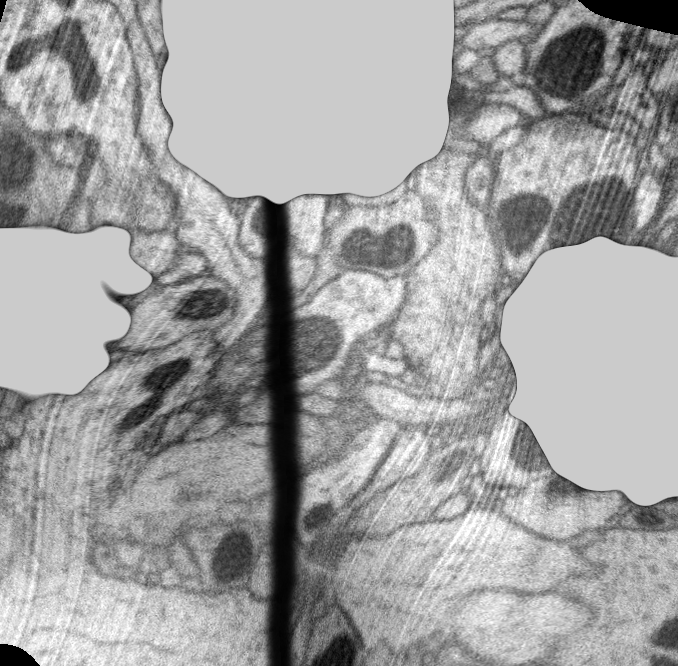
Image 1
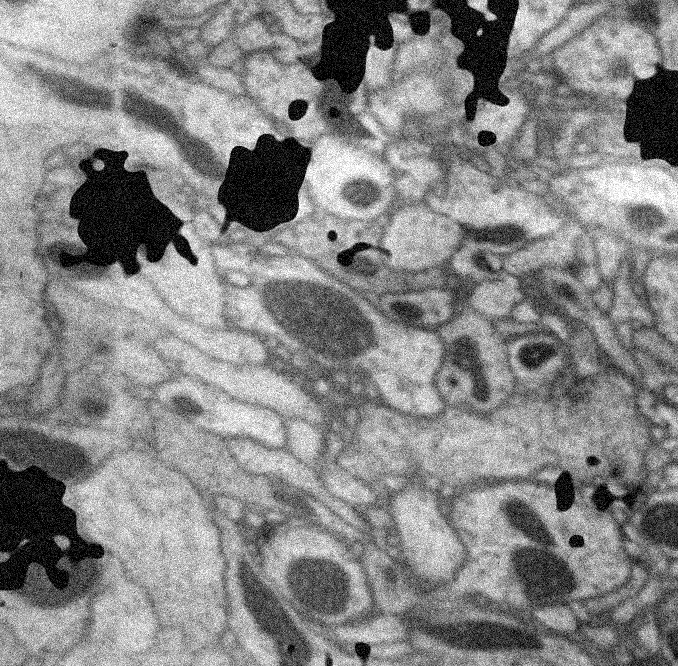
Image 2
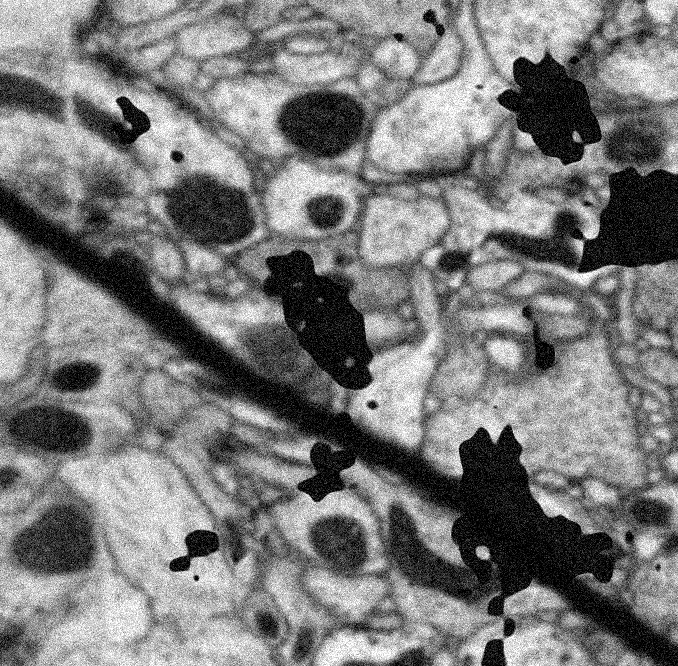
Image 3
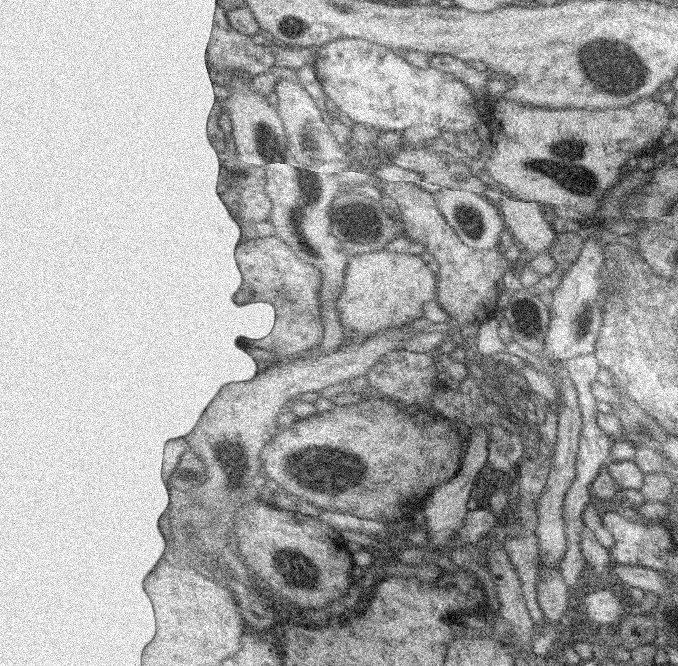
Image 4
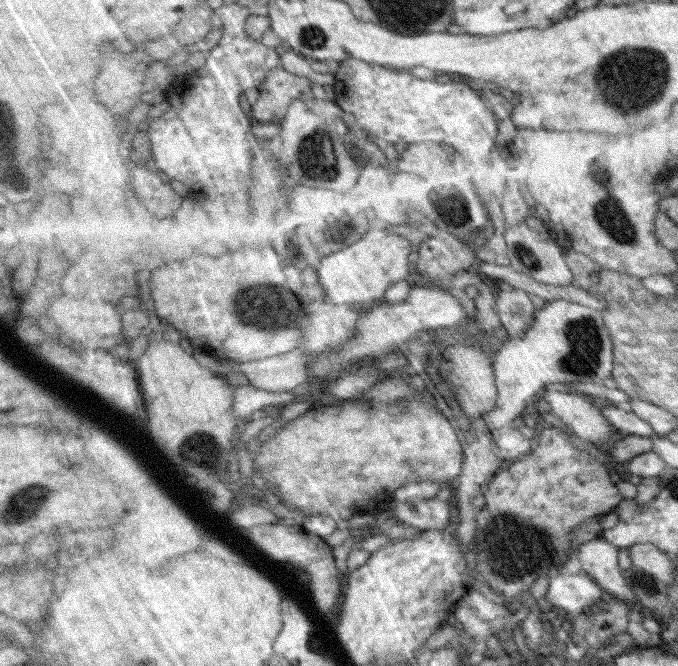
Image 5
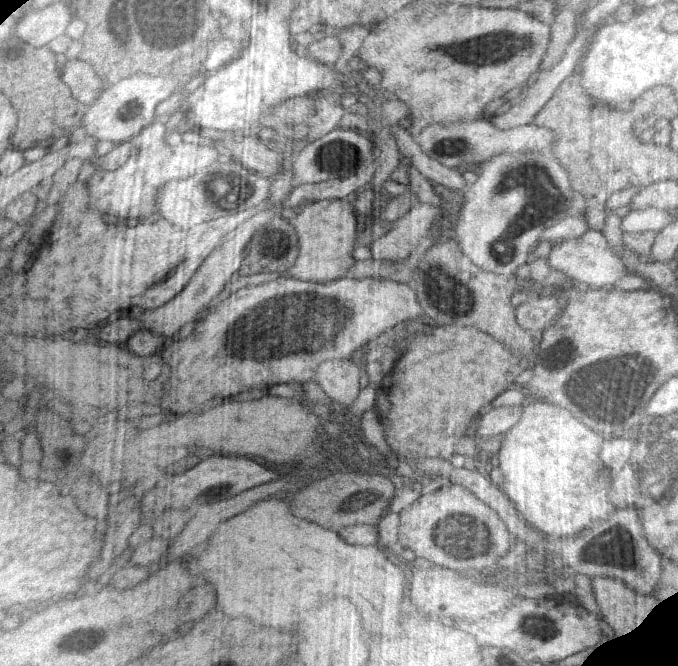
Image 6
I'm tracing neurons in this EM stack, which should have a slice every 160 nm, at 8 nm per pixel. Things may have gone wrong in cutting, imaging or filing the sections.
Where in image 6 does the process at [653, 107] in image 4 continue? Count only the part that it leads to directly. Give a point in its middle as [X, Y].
[447, 61]

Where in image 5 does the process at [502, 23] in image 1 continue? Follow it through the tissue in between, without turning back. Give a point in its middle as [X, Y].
[665, 423]

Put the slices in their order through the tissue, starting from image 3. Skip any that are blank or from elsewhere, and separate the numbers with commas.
3, 2, 1, 6, 5, 4

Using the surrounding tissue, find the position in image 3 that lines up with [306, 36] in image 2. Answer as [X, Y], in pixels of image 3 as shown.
[305, 74]

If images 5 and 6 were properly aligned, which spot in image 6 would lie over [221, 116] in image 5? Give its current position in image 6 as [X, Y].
[96, 244]

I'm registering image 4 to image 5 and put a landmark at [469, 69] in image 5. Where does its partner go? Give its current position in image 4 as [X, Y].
[455, 49]

